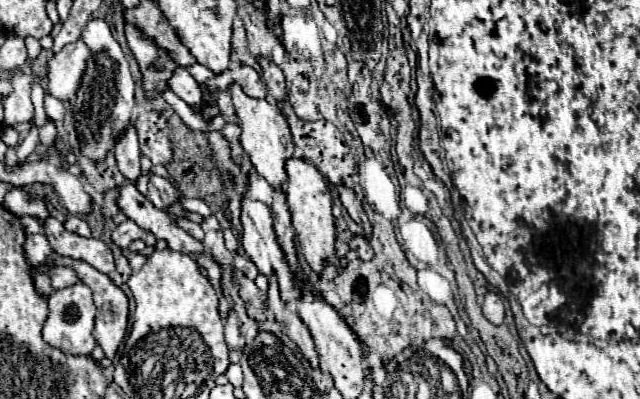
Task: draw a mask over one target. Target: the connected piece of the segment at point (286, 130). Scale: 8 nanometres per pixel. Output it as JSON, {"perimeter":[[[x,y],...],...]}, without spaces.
{"perimeter":[[[230,84],[228,90],[230,90],[230,96],[232,96],[232,104],[236,108],[236,116],[240,118],[240,126],[242,126],[242,134],[240,134],[242,148],[250,156],[258,174],[264,176],[274,188],[282,188],[282,182],[286,178],[284,164],[294,152],[294,142],[292,142],[292,134],[290,134],[290,126],[286,122],[286,118],[270,102],[246,96],[242,92],[240,84]]]}

